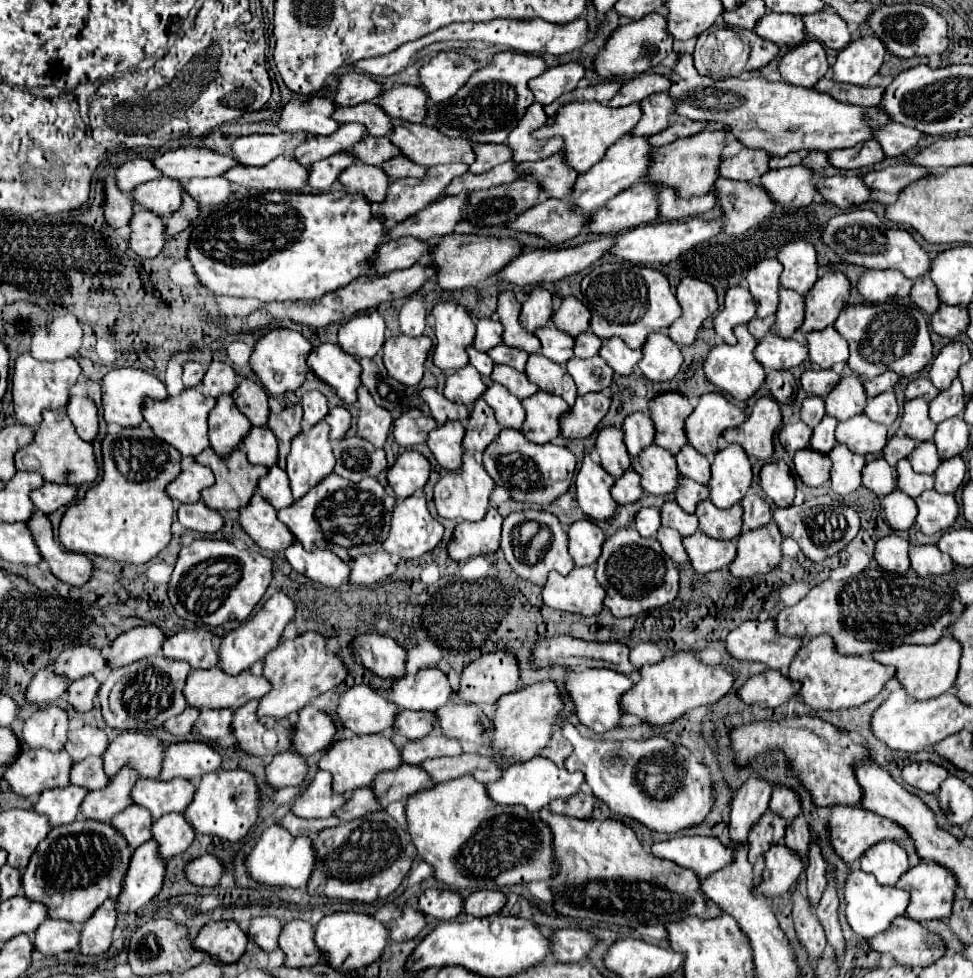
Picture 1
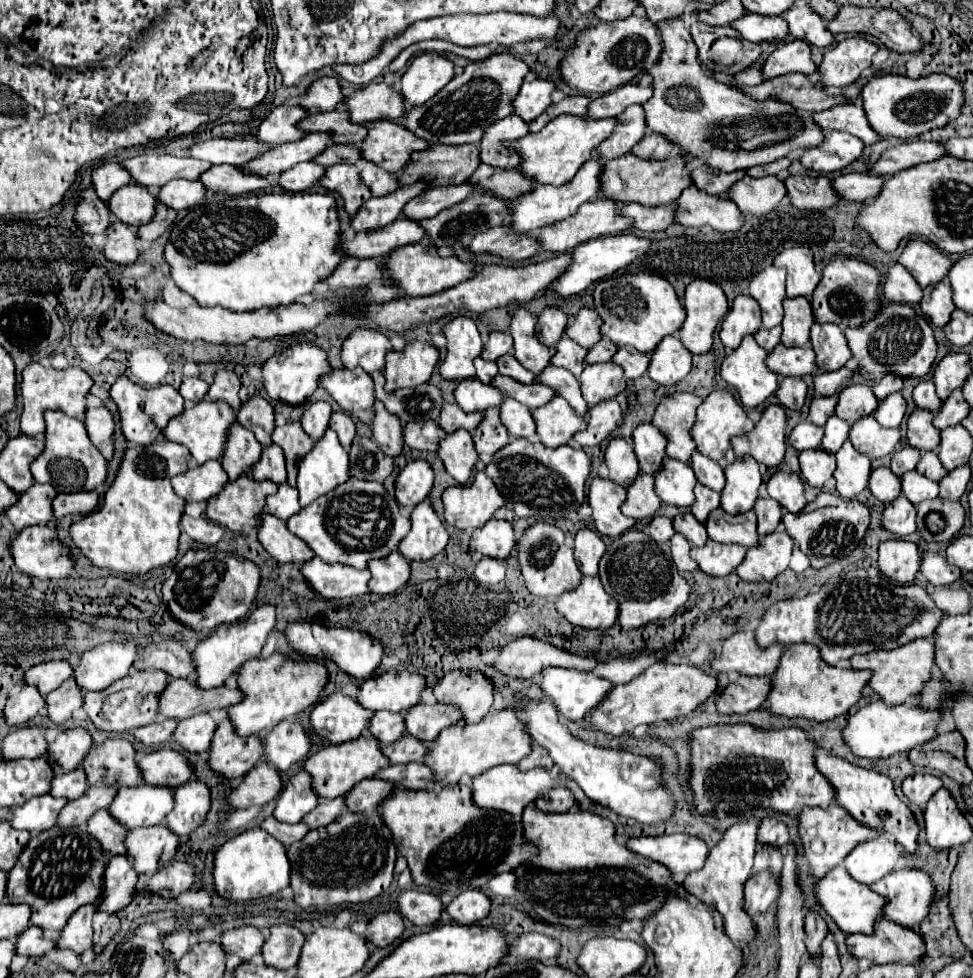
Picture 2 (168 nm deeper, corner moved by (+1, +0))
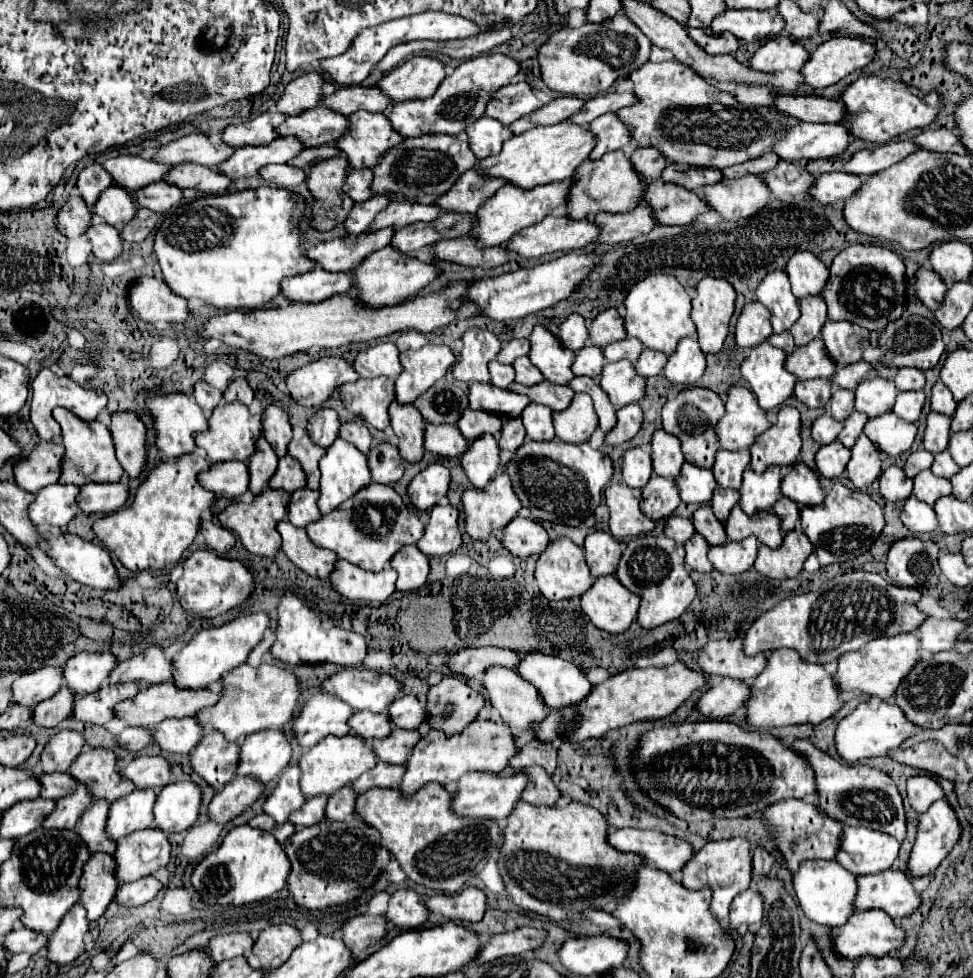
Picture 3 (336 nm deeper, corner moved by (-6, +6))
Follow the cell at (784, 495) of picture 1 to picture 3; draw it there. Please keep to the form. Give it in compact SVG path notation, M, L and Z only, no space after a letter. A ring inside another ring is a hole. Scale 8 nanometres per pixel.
M796 463L782 479L782 495L800 505L818 505L824 501L824 489L820 485L818 473L804 463Z

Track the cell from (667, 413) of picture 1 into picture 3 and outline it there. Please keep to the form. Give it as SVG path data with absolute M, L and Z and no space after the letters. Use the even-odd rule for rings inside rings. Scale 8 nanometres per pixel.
M688 387L688 389L682 389L674 399L670 399L662 407L662 427L666 433L672 433L674 437L680 439L682 453L688 463L696 467L712 469L714 455L720 449L714 427L724 413L726 409L724 409L724 401L720 395L716 395L710 389L702 389L702 387Z

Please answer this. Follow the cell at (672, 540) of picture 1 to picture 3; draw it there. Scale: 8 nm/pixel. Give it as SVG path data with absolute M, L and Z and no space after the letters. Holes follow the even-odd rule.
M694 535L690 541L684 543L684 549L686 549L686 565L692 569L692 571L698 571L698 573L710 573L714 567L712 563L708 561L706 553L710 549L710 543L702 537L702 535Z

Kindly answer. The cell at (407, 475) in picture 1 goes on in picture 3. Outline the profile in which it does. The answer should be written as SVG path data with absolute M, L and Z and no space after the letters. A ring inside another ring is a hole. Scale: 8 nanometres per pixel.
M434 463L412 479L412 483L408 485L408 495L414 507L428 511L442 497L446 497L448 485L450 485L450 471L444 465Z

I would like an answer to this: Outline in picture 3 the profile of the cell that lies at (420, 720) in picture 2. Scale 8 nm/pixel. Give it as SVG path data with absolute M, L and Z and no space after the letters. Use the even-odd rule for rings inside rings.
M402 695L390 703L388 717L396 727L418 729L426 721L426 711L424 705L414 695Z

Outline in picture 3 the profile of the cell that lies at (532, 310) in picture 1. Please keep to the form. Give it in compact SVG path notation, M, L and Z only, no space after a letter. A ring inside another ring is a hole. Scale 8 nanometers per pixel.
M578 315L568 317L562 325L560 325L560 341L564 343L564 347L572 349L572 351L580 351L586 343L588 343L588 329L586 329L586 321Z

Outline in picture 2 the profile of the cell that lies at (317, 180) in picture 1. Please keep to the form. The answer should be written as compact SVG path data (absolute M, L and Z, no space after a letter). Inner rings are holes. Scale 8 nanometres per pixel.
M315 161L299 163L299 165L291 167L291 171L283 171L281 173L279 187L283 187L285 191L301 193L301 191L307 191L309 187L317 185L323 175L325 175L325 167L317 165Z

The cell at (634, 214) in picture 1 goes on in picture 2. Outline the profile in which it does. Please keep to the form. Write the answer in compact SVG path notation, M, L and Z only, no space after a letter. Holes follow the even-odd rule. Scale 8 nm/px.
M599 197L591 203L583 203L583 207L579 207L577 215L573 215L571 219L565 219L563 223L553 223L551 227L541 227L535 235L541 241L541 247L545 251L551 253L567 253L569 249L575 249L579 243L603 237L603 235L617 235L623 231L629 231L633 227L633 219L621 215L621 203L607 199L607 197Z

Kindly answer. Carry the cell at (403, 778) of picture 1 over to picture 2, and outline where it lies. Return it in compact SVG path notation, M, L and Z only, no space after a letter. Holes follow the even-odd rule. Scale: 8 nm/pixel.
M363 779L363 783L357 783L347 793L347 805L351 811L373 811L377 809L387 795L395 791L395 783L383 781L383 779Z

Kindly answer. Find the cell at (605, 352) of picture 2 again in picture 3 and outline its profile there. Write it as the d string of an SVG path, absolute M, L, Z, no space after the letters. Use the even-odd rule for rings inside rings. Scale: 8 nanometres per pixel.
M628 337L626 341L616 341L616 343L608 345L608 347L604 349L604 357L606 357L606 361L610 361L610 363L620 361L620 359L628 359L628 361L634 363L634 361L640 357L642 349L644 349L644 345L642 345L638 339L630 339L630 337Z

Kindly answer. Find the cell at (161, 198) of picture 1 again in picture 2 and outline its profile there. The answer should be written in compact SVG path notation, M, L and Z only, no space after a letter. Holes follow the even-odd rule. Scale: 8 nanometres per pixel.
M129 183L111 197L111 213L133 227L147 225L157 213L157 195L139 183Z

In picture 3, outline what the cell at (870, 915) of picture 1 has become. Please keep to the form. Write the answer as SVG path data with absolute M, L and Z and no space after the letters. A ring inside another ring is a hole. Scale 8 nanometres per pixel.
M802 861L798 871L792 873L792 887L798 899L798 905L802 907L804 915L820 925L844 925L846 917L854 913L854 893L858 889L856 877L842 869L836 861Z

